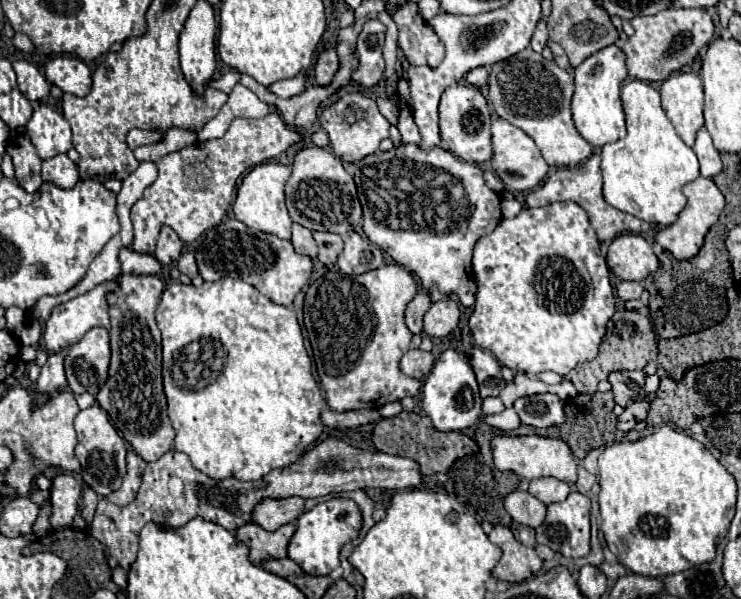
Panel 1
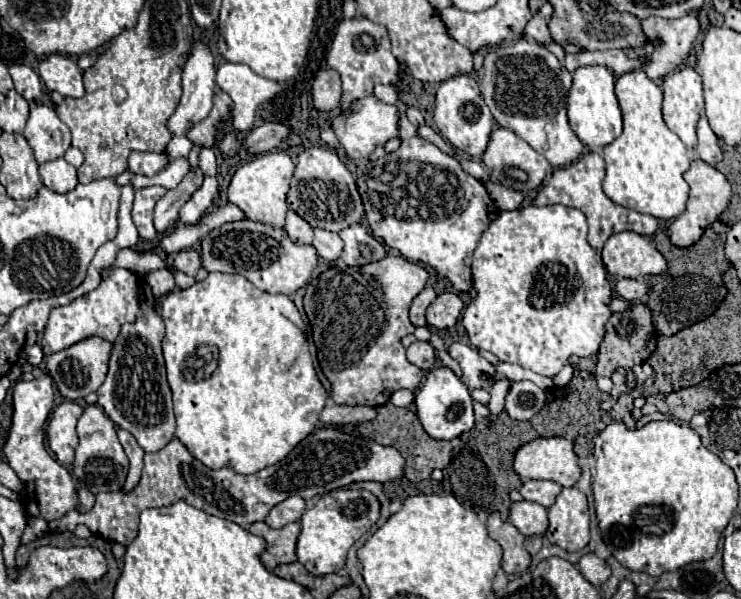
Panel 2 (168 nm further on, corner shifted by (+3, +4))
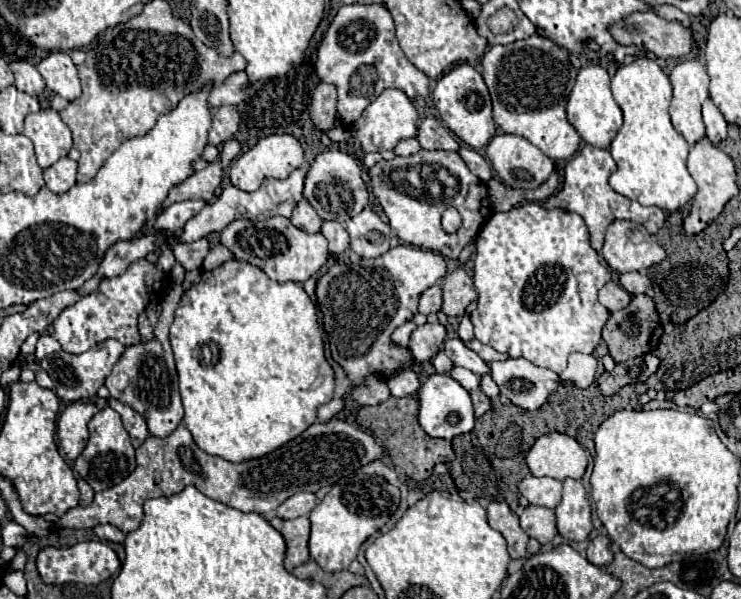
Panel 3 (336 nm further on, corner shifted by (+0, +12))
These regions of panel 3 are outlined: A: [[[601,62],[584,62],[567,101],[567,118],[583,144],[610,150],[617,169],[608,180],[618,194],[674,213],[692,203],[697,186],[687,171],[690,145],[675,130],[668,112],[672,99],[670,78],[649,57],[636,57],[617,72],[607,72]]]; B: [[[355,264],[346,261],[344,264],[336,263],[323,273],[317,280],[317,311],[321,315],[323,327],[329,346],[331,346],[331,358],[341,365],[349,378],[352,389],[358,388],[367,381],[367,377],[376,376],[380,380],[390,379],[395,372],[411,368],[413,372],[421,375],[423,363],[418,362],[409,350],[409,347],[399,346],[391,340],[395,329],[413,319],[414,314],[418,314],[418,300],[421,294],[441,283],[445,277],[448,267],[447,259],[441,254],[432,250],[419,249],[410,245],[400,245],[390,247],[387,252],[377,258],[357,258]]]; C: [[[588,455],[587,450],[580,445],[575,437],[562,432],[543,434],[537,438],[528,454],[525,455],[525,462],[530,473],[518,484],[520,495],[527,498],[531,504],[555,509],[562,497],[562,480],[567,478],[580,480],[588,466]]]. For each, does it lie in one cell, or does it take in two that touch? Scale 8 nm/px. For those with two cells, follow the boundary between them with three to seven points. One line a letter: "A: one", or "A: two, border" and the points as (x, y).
A: two, border (612, 72), (610, 90), (622, 112), (623, 120), (620, 128), (608, 145), (609, 148)
B: one
C: two, border (529, 473), (538, 476), (555, 477), (561, 481)

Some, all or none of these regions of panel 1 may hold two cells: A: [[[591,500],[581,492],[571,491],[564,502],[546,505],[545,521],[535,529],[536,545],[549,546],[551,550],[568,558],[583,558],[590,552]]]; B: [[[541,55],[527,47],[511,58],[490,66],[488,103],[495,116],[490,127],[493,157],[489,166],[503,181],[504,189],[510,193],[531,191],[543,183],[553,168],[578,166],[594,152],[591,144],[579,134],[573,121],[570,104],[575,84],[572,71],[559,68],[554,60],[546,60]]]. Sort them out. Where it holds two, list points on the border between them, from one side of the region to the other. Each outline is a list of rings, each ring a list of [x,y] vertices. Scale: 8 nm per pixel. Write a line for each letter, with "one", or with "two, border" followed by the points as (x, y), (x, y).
A: one
B: two, border (495, 116), (502, 117), (520, 127), (532, 139), (544, 161), (551, 169)

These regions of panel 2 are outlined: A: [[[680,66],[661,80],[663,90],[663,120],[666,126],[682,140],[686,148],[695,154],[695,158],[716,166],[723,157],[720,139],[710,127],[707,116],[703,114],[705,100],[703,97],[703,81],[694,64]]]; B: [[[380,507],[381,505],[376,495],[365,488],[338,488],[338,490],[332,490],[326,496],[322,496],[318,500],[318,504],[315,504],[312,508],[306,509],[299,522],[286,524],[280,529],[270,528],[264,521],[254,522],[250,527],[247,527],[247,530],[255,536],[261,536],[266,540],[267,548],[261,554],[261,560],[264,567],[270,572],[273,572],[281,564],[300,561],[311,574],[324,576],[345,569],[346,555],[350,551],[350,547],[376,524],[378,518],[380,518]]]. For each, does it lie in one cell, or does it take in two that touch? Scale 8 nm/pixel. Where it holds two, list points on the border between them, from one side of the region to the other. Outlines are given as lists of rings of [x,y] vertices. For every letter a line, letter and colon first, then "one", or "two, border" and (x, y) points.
A: two, border (702, 112), (696, 122), (696, 147), (694, 152)
B: two, border (299, 522), (300, 531), (297, 536), (295, 549), (297, 560)

